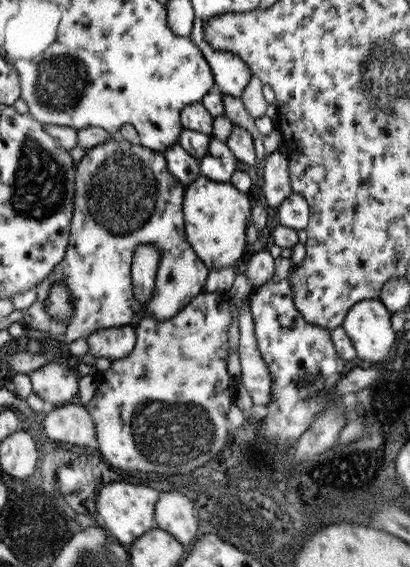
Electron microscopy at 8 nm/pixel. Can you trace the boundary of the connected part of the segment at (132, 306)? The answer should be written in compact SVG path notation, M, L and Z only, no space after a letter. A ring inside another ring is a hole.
M108 140L85 149L81 160L75 164L72 216L68 227L68 244L63 259L54 265L46 280L40 281L35 289L35 299L23 310L24 325L34 331L50 334L58 342L70 343L77 338L85 339L90 332L130 324L132 316L153 316L156 320L168 320L184 308L204 289L208 271L195 255L185 239L183 214L181 211L184 185L179 183L167 169L163 153L130 144L126 140ZM153 244L162 254L154 284L147 299L133 295L130 266L134 247ZM52 283L66 283L73 298L71 318L55 320L43 312L43 300Z

